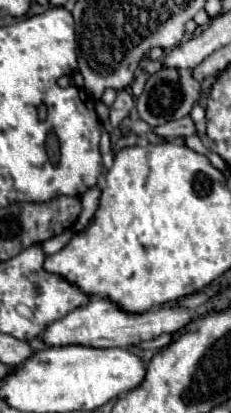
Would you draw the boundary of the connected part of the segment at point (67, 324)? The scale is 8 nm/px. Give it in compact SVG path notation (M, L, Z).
M93 295L85 307L67 313L65 317L53 321L43 331L43 341L49 347L65 347L65 345L85 345L85 347L129 347L139 341L153 339L161 333L175 333L183 329L193 319L191 311L187 309L173 309L173 307L159 307L147 313L131 315L117 309L109 299Z

